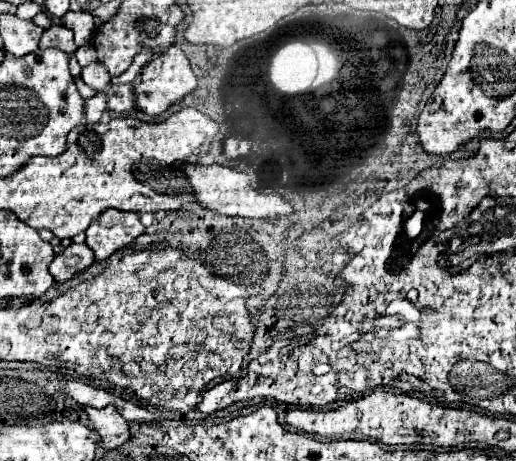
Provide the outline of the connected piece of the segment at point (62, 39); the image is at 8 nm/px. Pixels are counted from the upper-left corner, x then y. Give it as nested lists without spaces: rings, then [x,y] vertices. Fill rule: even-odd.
[[[52,25],[50,29],[46,29],[40,39],[40,47],[44,47],[44,49],[56,47],[56,49],[64,51],[66,55],[74,55],[78,49],[74,43],[72,31],[68,31],[64,25]]]

